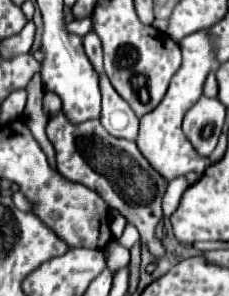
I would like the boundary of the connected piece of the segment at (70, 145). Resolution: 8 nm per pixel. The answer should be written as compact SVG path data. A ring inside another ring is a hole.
M63 112L47 124L47 138L55 148L57 172L61 172L67 180L85 184L95 190L113 210L117 210L129 224L133 224L141 240L149 246L149 250L161 258L163 246L155 238L155 226L161 220L161 200L165 194L167 182L151 168L151 164L143 158L137 144L131 140L121 140L111 136L99 120L89 120L83 124L71 124Z

